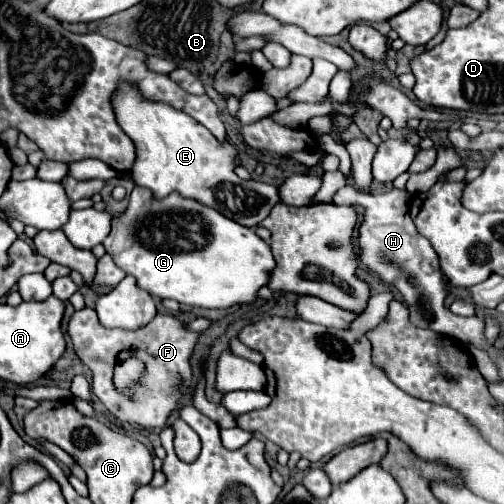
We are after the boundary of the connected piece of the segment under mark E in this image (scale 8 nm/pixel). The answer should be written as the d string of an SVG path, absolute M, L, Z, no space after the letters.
M126 83L114 95L114 111L120 127L134 141L138 151L130 173L134 175L134 181L148 187L154 197L162 199L176 191L186 199L196 199L198 203L220 211L244 227L256 227L270 215L274 205L282 203L276 187L242 181L234 173L236 149L228 141L216 141L214 135L190 115L164 103L144 101L142 95Z

